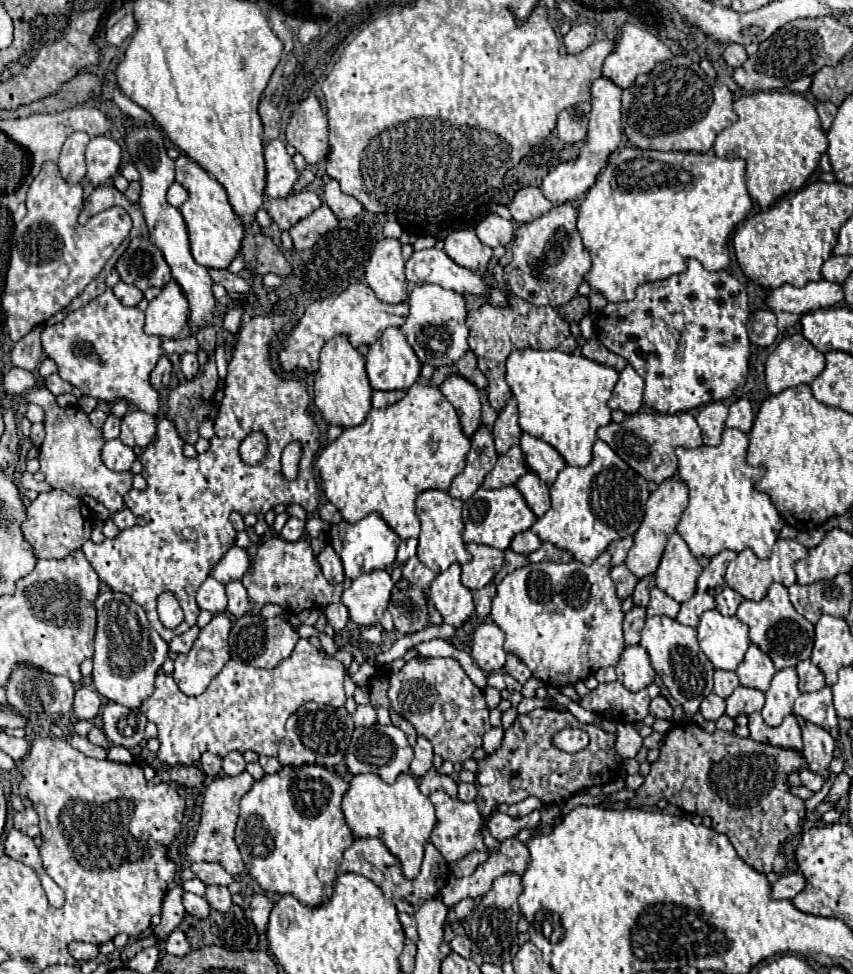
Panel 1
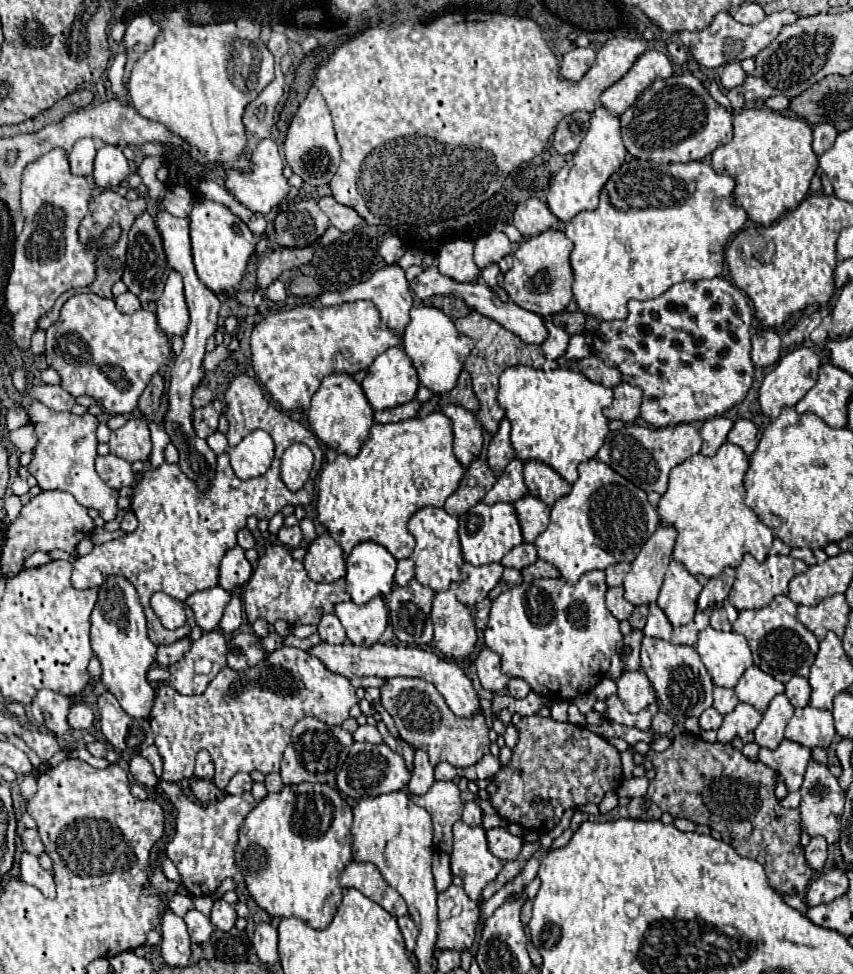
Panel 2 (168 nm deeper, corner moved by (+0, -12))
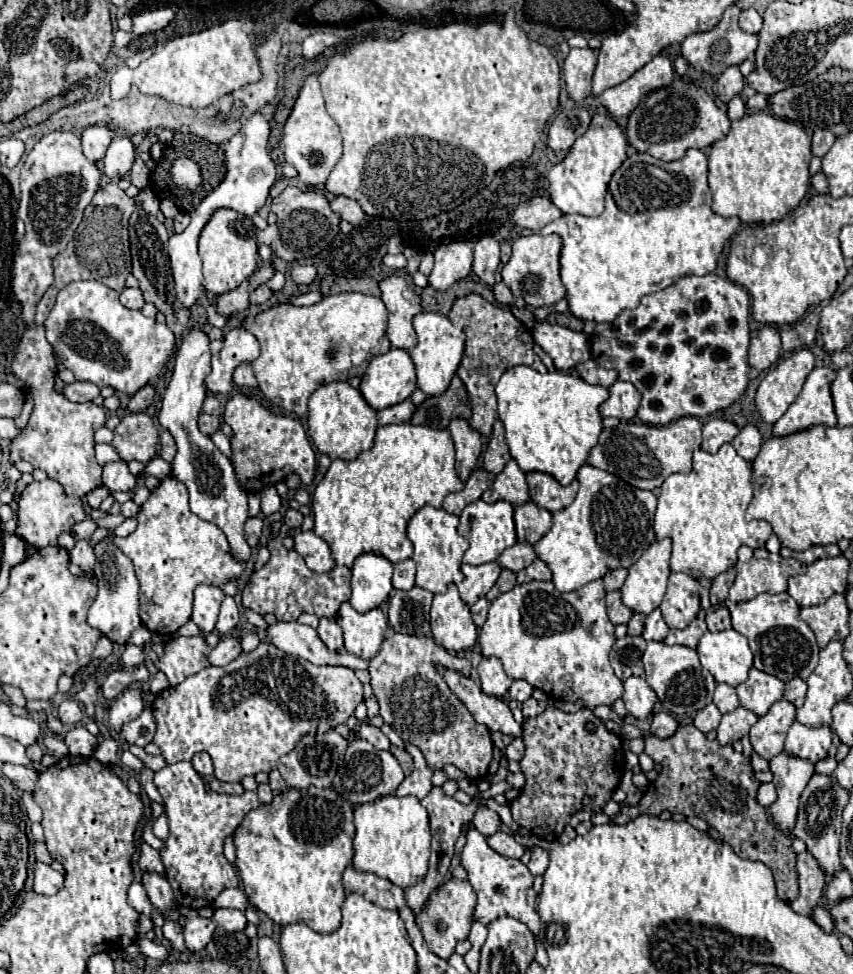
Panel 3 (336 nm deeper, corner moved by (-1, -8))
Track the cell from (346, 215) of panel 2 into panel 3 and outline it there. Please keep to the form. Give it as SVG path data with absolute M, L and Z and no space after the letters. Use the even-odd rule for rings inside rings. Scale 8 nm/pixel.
M341 195L333 197L333 199L329 199L329 205L331 205L333 213L337 213L341 219L349 221L351 225L357 225L365 217L365 213L359 207L359 203L349 199L349 197L341 197Z

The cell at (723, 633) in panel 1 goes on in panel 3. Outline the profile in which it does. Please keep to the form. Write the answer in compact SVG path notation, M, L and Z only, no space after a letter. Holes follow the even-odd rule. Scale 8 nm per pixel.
M735 629L707 631L697 645L701 665L715 677L717 683L737 687L747 679L753 667L753 653L747 645L747 637Z

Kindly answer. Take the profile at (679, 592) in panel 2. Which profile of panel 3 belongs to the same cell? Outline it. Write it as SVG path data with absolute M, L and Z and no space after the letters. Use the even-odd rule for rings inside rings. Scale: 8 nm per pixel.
M671 573L667 593L659 605L663 619L671 629L687 627L699 613L701 585L685 573Z

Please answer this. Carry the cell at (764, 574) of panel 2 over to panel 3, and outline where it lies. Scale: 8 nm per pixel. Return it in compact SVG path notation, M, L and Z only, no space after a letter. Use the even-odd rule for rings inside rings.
M743 545L739 549L739 561L737 561L735 569L735 583L729 589L729 599L733 603L741 603L741 601L749 601L761 593L775 595L775 593L787 591L787 579L791 575L803 573L807 569L807 565L797 559L785 559L781 555L771 555L767 549L751 549L751 547Z

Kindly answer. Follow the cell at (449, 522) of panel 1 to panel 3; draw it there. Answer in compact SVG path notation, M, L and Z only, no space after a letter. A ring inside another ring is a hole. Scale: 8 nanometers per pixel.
M431 505L421 507L407 525L407 537L413 541L415 551L413 551L413 561L417 563L417 587L423 587L431 593L443 593L449 583L461 583L463 573L461 573L461 559L463 553L467 551L469 543L465 537L457 533L459 517L447 513L445 509L435 509Z

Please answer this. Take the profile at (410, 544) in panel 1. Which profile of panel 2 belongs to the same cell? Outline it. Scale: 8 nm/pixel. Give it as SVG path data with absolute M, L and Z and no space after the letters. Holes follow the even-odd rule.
M400 559L394 581L402 587L402 585L408 585L408 581L412 581L412 579L414 579L414 561L412 559Z

